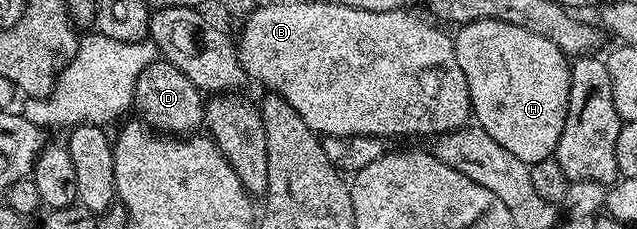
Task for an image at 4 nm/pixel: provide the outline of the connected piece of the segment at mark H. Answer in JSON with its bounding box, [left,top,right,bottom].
[454,19,571,164]

